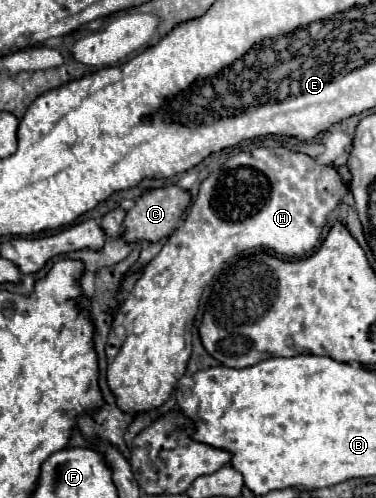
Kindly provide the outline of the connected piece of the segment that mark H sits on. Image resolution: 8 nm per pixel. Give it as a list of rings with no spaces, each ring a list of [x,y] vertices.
[[[255,148],[255,150],[249,150],[249,152],[239,152],[239,154],[231,156],[225,166],[221,166],[215,172],[211,172],[207,176],[207,180],[203,180],[203,184],[199,188],[199,194],[197,194],[195,202],[191,204],[189,214],[187,214],[183,226],[177,228],[169,236],[169,240],[163,246],[163,250],[143,270],[143,276],[137,280],[135,288],[131,290],[131,296],[127,296],[127,300],[115,312],[115,320],[113,320],[113,326],[111,326],[111,332],[109,332],[109,340],[107,340],[105,352],[107,352],[107,364],[109,364],[109,368],[107,368],[107,382],[109,382],[109,388],[113,390],[113,394],[117,396],[117,406],[121,410],[125,410],[125,412],[145,412],[145,410],[153,410],[153,408],[161,406],[169,398],[169,394],[175,388],[177,378],[185,374],[185,368],[187,368],[187,362],[189,362],[189,356],[191,356],[191,328],[193,328],[193,320],[195,320],[195,314],[197,314],[201,292],[207,286],[207,282],[223,268],[223,264],[229,258],[233,258],[239,252],[255,252],[255,250],[267,250],[267,252],[277,254],[277,256],[281,256],[281,254],[283,256],[305,256],[305,254],[309,254],[319,244],[321,228],[327,222],[327,214],[339,204],[339,200],[345,196],[345,192],[347,192],[347,184],[341,180],[341,176],[335,172],[335,168],[323,166],[317,160],[309,158],[309,156],[299,154],[299,152],[291,152],[287,148]]]

